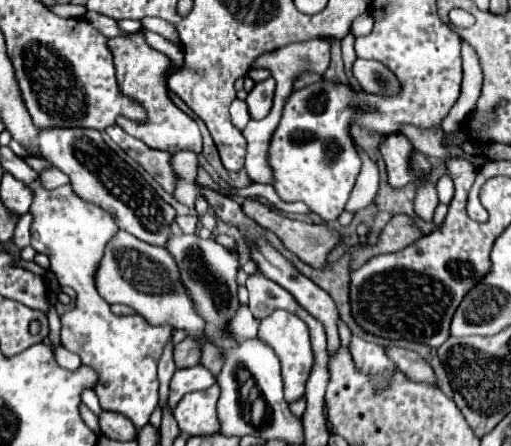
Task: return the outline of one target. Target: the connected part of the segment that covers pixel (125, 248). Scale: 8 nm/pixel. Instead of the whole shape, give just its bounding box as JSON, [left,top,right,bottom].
[95,231,221,377]

